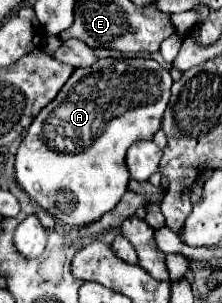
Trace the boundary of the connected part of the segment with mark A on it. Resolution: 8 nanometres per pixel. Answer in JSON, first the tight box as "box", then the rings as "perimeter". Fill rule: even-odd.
{"box":[18,59,170,227],"perimeter":[[[98,59],[92,67],[76,67],[56,99],[38,113],[18,147],[20,187],[66,225],[82,227],[98,221],[128,191],[126,151],[134,141],[152,139],[160,129],[170,85],[170,73],[152,59]],[[84,87],[126,87],[126,93],[110,97]]]}

